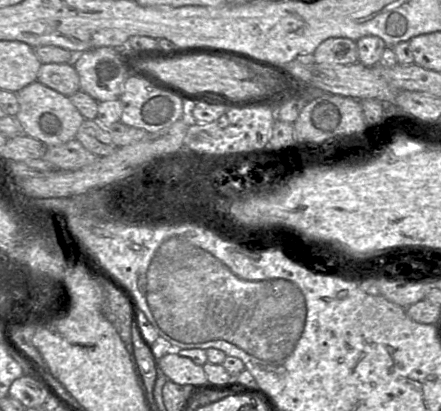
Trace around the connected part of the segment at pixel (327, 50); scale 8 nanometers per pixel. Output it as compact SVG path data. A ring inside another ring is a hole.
M329 38L313 53L316 63L349 65L358 62L356 41L349 38Z

